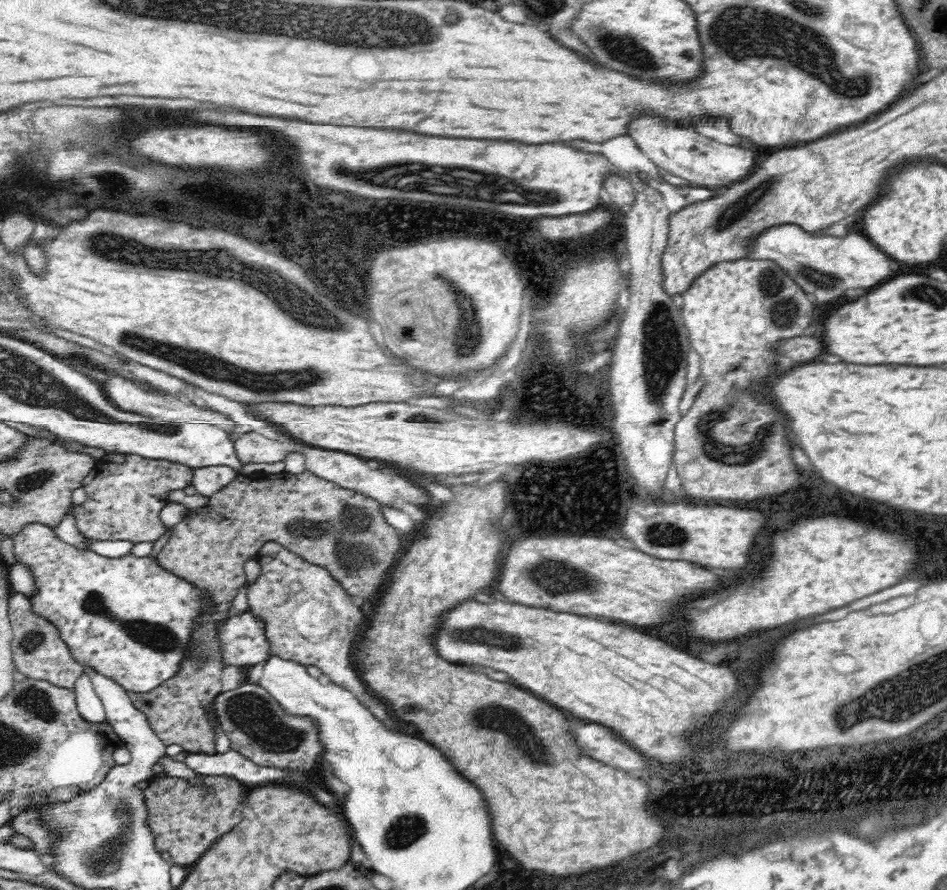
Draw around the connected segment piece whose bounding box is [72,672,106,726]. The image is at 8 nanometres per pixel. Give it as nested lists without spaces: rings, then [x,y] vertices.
[[[86,672],[80,674],[80,678],[76,680],[72,690],[76,696],[76,708],[78,708],[78,714],[82,716],[82,720],[90,722],[90,724],[100,724],[100,726],[106,724],[106,708],[104,708],[100,696],[96,694],[92,680]]]

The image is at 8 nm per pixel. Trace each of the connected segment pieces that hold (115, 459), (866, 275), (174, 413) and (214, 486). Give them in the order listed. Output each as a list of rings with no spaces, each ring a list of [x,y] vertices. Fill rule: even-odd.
[[[4,422],[24,434],[28,434],[30,438],[44,438],[46,442],[50,444],[60,444],[64,450],[68,452],[74,452],[74,454],[82,454],[82,456],[88,456],[92,458],[96,464],[102,464],[102,462],[110,462],[110,464],[124,464],[128,460],[128,454],[122,454],[122,452],[108,452],[104,448],[96,448],[96,446],[86,446],[86,444],[80,444],[80,442],[74,442],[74,440],[62,440],[58,436],[54,436],[52,432],[48,430],[42,430],[42,428],[34,428],[34,426],[26,426],[26,424],[16,424],[16,422]]]
[[[776,224],[776,226],[768,226],[764,228],[760,234],[752,236],[748,242],[748,258],[752,260],[774,260],[806,294],[814,294],[816,304],[832,304],[832,302],[842,302],[844,298],[856,298],[860,294],[864,294],[866,290],[880,286],[880,282],[892,278],[898,272],[898,264],[896,270],[890,264],[890,258],[878,250],[876,244],[872,244],[872,240],[868,240],[866,236],[860,236],[856,232],[848,232],[848,234],[810,234],[804,228],[800,228],[798,224]]]
[[[114,374],[102,382],[102,392],[104,392],[106,400],[112,402],[122,412],[134,412],[134,414],[140,414],[140,416],[146,416],[146,418],[164,420],[164,422],[170,422],[174,426],[182,426],[182,424],[208,424],[208,426],[224,430],[226,434],[230,434],[236,428],[236,424],[232,420],[226,420],[222,414],[198,410],[198,408],[192,406],[192,402],[188,402],[188,400],[184,400],[180,396],[170,396],[170,394],[164,394],[164,396],[158,394],[158,396],[154,396],[154,394],[148,394],[140,386],[136,386],[134,382],[122,380],[122,378],[114,376]]]
[[[206,466],[206,468],[192,468],[192,476],[194,476],[192,486],[198,490],[198,494],[212,498],[214,492],[222,490],[238,474],[230,466]]]

